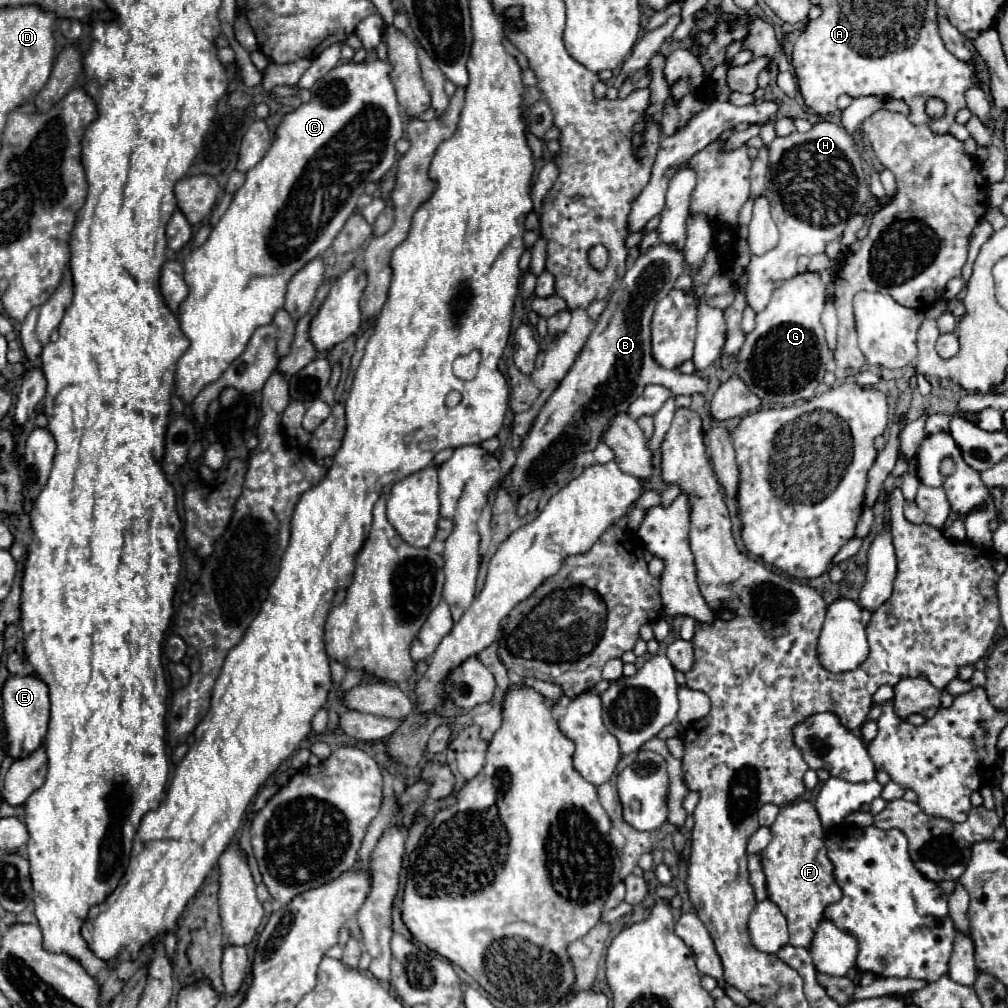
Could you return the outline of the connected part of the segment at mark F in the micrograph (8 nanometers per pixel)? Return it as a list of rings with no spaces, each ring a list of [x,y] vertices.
[[[796,801],[780,807],[780,813],[770,831],[770,845],[758,853],[766,875],[768,899],[776,903],[782,915],[788,919],[790,945],[810,947],[816,925],[824,919],[824,909],[842,897],[842,889],[836,885],[834,865],[828,859],[824,831],[814,803]]]

